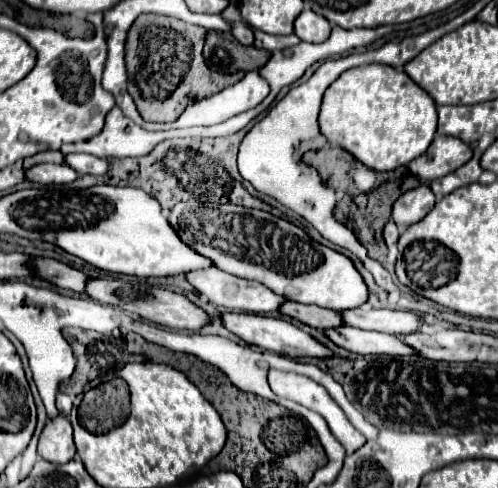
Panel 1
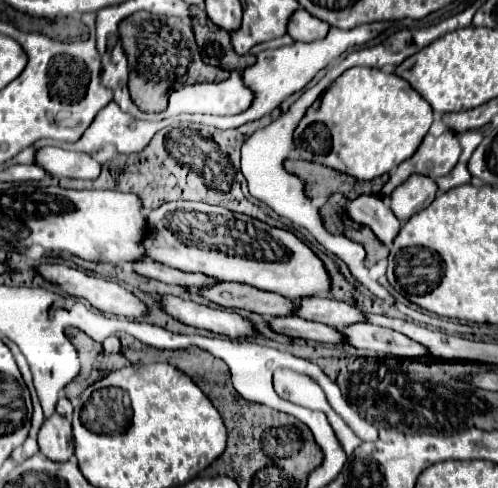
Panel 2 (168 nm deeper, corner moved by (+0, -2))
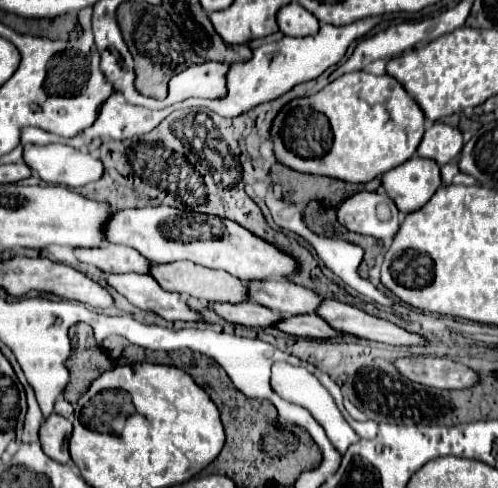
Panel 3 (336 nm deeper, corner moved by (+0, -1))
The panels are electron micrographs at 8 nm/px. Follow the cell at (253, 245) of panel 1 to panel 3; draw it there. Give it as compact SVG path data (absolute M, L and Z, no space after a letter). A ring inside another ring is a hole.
M172 206L118 210L112 216L112 224L108 224L108 242L130 246L154 264L190 260L198 266L224 270L244 282L268 278L284 280L298 272L298 260L294 256L252 234L238 222L220 216L178 210Z

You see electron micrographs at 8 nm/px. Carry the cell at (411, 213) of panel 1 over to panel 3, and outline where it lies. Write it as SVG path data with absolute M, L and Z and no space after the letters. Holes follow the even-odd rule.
M410 158L382 176L382 186L402 214L420 210L440 186L440 168L426 158Z

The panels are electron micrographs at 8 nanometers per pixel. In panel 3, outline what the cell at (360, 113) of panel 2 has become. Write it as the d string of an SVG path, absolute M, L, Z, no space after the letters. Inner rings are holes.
M348 72L320 92L292 100L274 120L274 154L284 166L360 184L410 160L424 136L426 116L396 78Z

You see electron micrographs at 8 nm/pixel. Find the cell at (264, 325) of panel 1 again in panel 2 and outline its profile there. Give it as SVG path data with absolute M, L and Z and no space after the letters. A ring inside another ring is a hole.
M154 295L154 297L164 309L164 313L168 313L172 319L184 325L190 325L196 329L208 329L220 335L228 335L232 339L258 335L246 319L242 319L238 313L230 309L200 305L188 297L174 297L174 295Z

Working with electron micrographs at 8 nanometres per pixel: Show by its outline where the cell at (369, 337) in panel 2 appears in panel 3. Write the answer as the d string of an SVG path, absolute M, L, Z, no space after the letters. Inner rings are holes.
M306 314L306 316L292 316L292 318L284 318L284 322L280 322L280 326L276 326L278 330L292 334L292 336L304 336L304 338L320 338L320 340L328 340L328 338L340 338L340 336L352 336L346 332L338 332L334 330L324 318L316 316L316 314Z

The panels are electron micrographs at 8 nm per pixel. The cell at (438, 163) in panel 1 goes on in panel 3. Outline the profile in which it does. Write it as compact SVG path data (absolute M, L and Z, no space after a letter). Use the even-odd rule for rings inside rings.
M434 122L426 128L426 134L418 146L420 158L430 158L438 166L448 164L456 154L460 154L464 142L462 132L458 128L452 128L442 122Z

